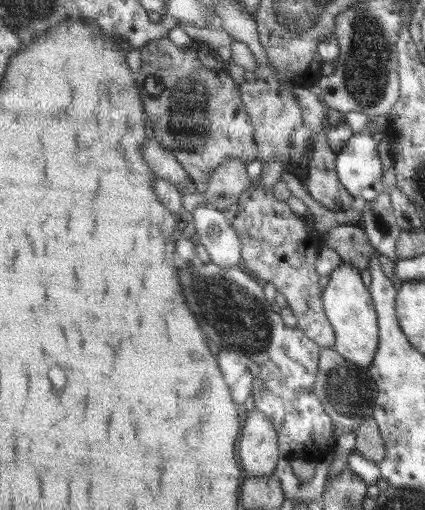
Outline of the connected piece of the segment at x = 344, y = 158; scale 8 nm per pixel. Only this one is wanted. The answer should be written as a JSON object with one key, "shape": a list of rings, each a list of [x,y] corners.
{"shape":[[[369,130],[353,134],[337,154],[338,181],[361,202],[373,202],[383,191],[378,136]]]}

